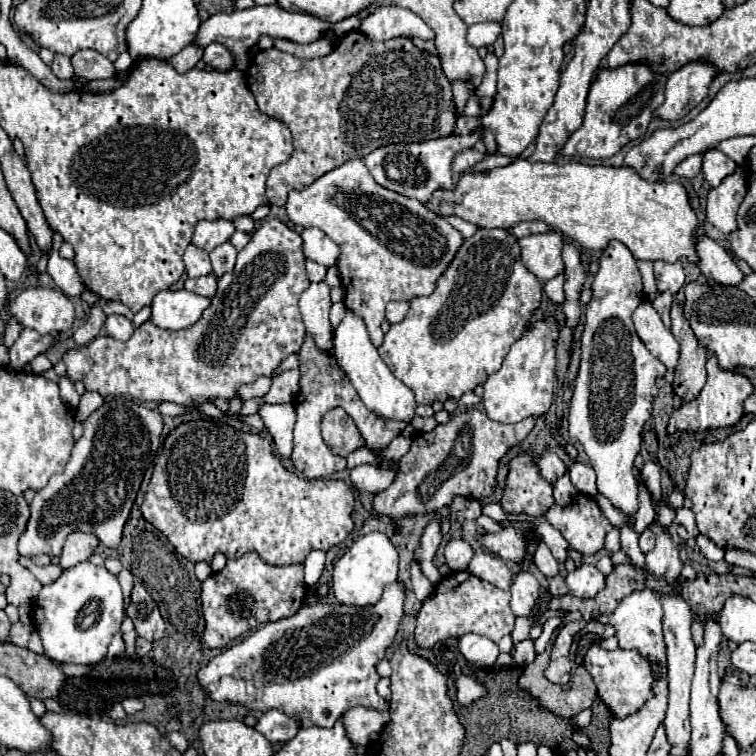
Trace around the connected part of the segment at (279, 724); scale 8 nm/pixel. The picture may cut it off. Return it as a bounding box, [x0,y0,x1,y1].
[256,711,298,743]

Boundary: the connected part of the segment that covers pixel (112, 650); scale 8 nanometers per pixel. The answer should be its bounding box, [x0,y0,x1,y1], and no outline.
[107,631,125,658]

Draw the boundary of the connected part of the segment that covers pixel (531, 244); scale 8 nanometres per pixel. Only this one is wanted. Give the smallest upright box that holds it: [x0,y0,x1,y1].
[518,231,564,281]

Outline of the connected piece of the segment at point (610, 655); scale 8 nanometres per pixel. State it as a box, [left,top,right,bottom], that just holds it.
[584,645,654,717]

